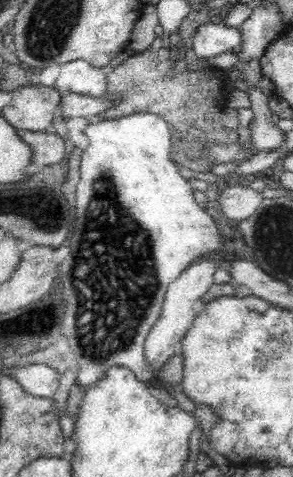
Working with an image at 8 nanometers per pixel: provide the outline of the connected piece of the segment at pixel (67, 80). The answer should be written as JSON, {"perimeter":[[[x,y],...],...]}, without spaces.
{"perimeter":[[[78,59],[59,67],[54,86],[73,94],[102,98],[107,93],[107,70]]]}

